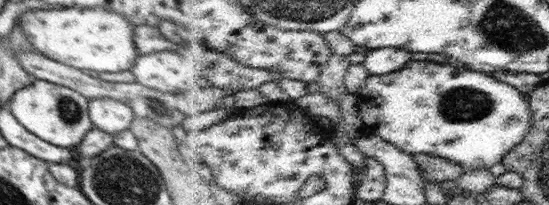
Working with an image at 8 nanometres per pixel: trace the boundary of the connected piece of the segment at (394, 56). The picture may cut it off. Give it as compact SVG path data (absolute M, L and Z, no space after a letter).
M396 46L382 47L367 53L365 65L371 75L388 75L404 70L412 62L412 51Z

